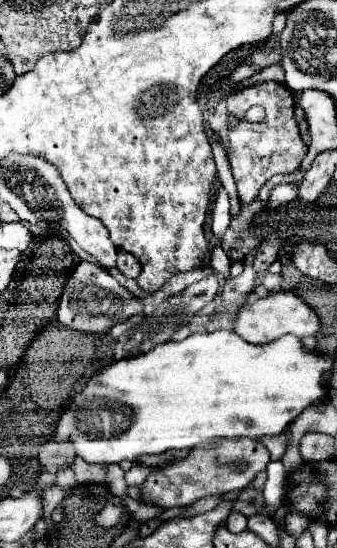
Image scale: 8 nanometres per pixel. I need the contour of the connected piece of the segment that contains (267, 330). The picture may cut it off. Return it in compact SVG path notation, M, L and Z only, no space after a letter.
M277 291L277 293L269 293L267 297L261 297L253 303L243 303L235 317L235 333L241 339L247 339L249 343L269 343L287 333L293 333L297 337L307 337L307 335L319 333L319 317L297 295L287 293L287 291Z

